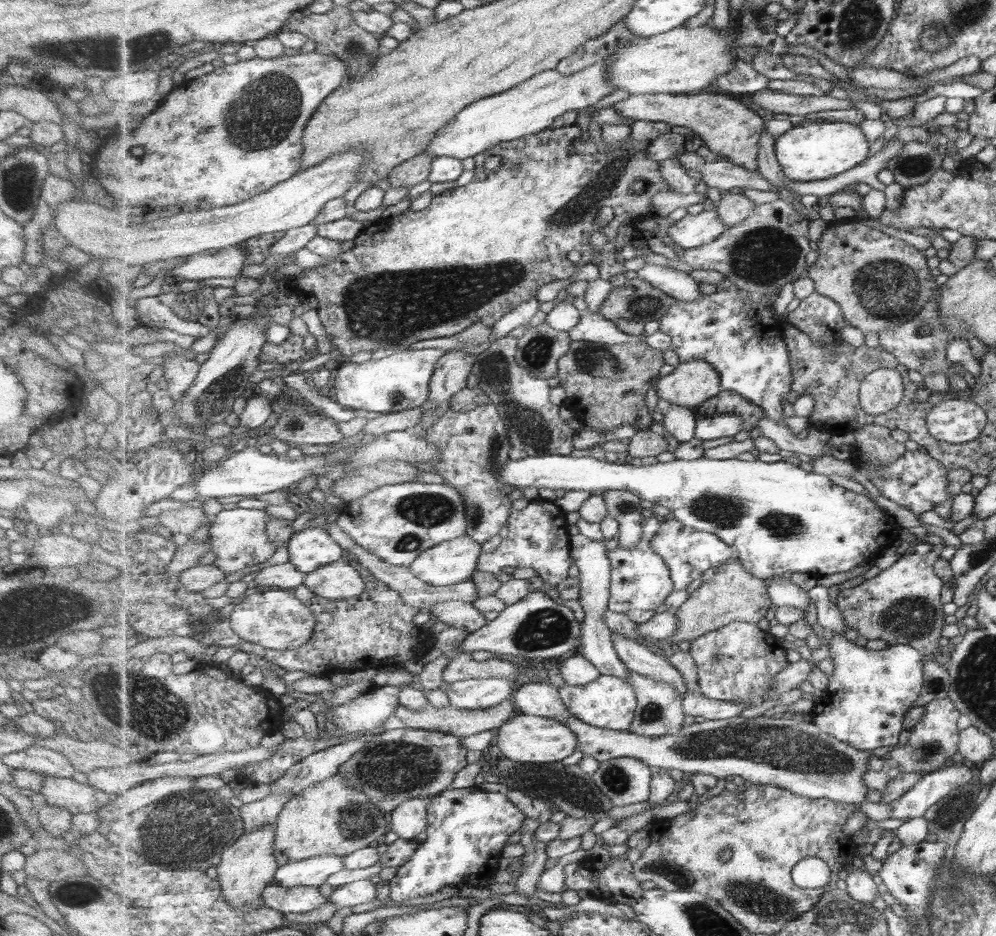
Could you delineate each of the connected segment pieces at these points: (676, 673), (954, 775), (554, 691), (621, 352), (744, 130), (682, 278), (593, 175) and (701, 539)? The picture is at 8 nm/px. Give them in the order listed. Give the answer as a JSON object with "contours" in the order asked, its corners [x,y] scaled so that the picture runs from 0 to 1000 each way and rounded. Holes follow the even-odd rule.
{"contours":[[[[615,679],[617,696],[621,703],[638,718],[643,718],[649,723],[657,724],[659,728],[668,728],[678,732],[682,744],[687,746],[691,740],[691,733],[686,720],[666,699],[658,699],[652,692],[643,687],[633,684],[628,679]]],[[[958,815],[951,817],[950,819],[941,822],[939,825],[930,826],[926,833],[924,833],[920,840],[918,840],[911,848],[905,850],[901,855],[894,857],[893,859],[887,859],[885,857],[872,857],[868,856],[864,859],[860,859],[865,863],[865,866],[874,876],[891,876],[901,875],[904,879],[919,874],[925,874],[930,871],[930,868],[941,857],[945,857],[947,853],[953,850],[957,844],[970,838],[978,835],[982,829],[982,821],[971,815]]],[[[530,728],[516,737],[516,749],[523,763],[543,765],[567,772],[573,761],[565,752],[561,736],[551,729]]],[[[575,364],[572,375],[561,385],[557,409],[569,417],[565,433],[599,463],[613,462],[628,453],[638,458],[652,457],[656,444],[648,427],[650,419],[662,407],[666,391],[665,375],[648,364],[613,369]]],[[[719,98],[686,101],[648,100],[634,101],[613,115],[627,126],[623,132],[633,137],[640,128],[650,128],[694,138],[702,144],[714,165],[724,166],[724,169],[740,175],[746,181],[761,183],[762,150],[766,137],[768,137],[768,128],[762,124],[762,116],[751,109],[746,113],[742,106],[739,107],[733,100]]],[[[650,281],[640,290],[640,294],[656,306],[667,310],[679,321],[699,323],[707,317],[707,314],[704,314],[704,310],[702,310],[701,299],[698,299],[698,296],[690,291]]],[[[567,135],[565,137],[561,137],[559,139],[557,138],[549,138],[545,139],[545,141],[540,143],[535,143],[530,146],[523,147],[521,150],[515,150],[513,152],[503,152],[503,155],[497,156],[497,158],[493,160],[489,160],[489,162],[481,165],[479,168],[476,169],[476,172],[478,173],[478,191],[473,193],[473,197],[464,199],[464,200],[457,200],[454,203],[449,203],[441,207],[437,207],[434,209],[433,217],[430,219],[430,221],[422,224],[421,226],[415,226],[415,224],[408,224],[401,231],[395,231],[389,235],[382,235],[379,238],[376,238],[374,240],[367,244],[362,250],[362,252],[358,253],[356,255],[356,263],[355,266],[350,269],[344,269],[344,271],[340,272],[338,277],[334,277],[332,280],[328,281],[327,283],[321,283],[320,285],[307,287],[306,291],[300,292],[299,294],[292,295],[294,296],[293,304],[297,310],[301,310],[301,312],[306,312],[308,315],[315,316],[317,321],[319,321],[319,329],[318,334],[321,341],[321,344],[323,345],[323,348],[325,349],[325,353],[327,354],[328,359],[331,362],[331,366],[334,368],[335,372],[337,372],[337,377],[342,379],[345,384],[350,382],[351,380],[354,380],[354,378],[358,378],[358,376],[377,376],[377,374],[381,374],[381,372],[394,372],[397,374],[404,374],[409,373],[413,368],[417,368],[417,365],[421,365],[421,363],[431,363],[431,361],[443,361],[443,359],[455,359],[458,357],[461,357],[463,354],[466,354],[467,351],[470,351],[471,349],[474,349],[475,346],[477,346],[479,343],[486,344],[488,347],[491,347],[494,349],[498,344],[501,344],[507,335],[511,335],[514,331],[517,331],[519,327],[522,325],[525,325],[525,323],[529,323],[530,321],[533,321],[534,318],[537,318],[540,316],[540,310],[547,306],[547,303],[551,303],[553,301],[561,301],[562,299],[571,299],[574,295],[576,295],[580,287],[584,286],[588,282],[591,282],[594,280],[595,272],[597,270],[597,266],[593,264],[591,253],[597,249],[597,248],[603,248],[607,252],[611,252],[613,254],[613,259],[617,259],[617,254],[619,254],[619,246],[623,244],[627,239],[629,240],[636,240],[638,237],[644,237],[647,235],[650,235],[655,232],[654,224],[652,221],[654,220],[654,210],[658,209],[660,205],[666,205],[666,206],[672,206],[675,207],[675,205],[672,203],[672,199],[670,198],[670,194],[666,192],[664,189],[664,184],[662,184],[662,177],[660,173],[656,173],[656,171],[650,171],[649,167],[649,158],[654,154],[654,151],[638,151],[636,150],[636,144],[633,143],[630,145],[629,149],[619,151],[617,153],[613,154],[606,154],[604,150],[602,150],[602,153],[593,152],[597,151],[595,145],[592,147],[589,152],[583,152],[583,137],[581,135]],[[493,167],[501,167],[503,168],[503,175],[499,181],[490,182],[487,179],[487,173],[493,169]],[[605,220],[612,220],[616,225],[616,233],[612,236],[611,239],[609,239],[605,244],[600,244],[595,239],[595,235],[597,235],[597,231],[599,231],[599,226],[605,222]],[[573,267],[579,267],[583,271],[583,277],[578,281],[572,280],[571,276],[569,276],[569,271],[573,269]]],[[[678,552],[666,554],[662,568],[655,575],[654,583],[658,591],[668,597],[668,601],[672,604],[674,619],[678,626],[677,631],[689,630],[696,620],[704,619],[706,611],[719,609],[724,603],[730,603],[734,597],[741,596],[739,587],[732,583],[732,580],[722,575],[720,571],[698,566]]]]}

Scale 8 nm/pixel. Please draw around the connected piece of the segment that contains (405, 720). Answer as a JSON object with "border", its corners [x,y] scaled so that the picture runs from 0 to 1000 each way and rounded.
{"border":[[[511,748],[506,749],[499,755],[480,759],[459,756],[454,753],[447,756],[437,756],[437,754],[433,754],[433,752],[429,753],[429,755],[423,760],[415,760],[411,757],[411,755],[407,755],[403,752],[397,757],[397,767],[402,774],[406,774],[407,777],[450,782],[461,788],[469,788],[487,781],[495,780],[495,778],[501,779],[502,776],[505,776],[511,768],[517,767],[517,765],[519,765],[519,761],[517,761],[517,756]]]}

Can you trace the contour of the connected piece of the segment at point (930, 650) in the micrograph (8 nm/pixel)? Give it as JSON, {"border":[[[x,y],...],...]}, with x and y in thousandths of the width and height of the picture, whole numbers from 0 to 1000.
{"border":[[[939,587],[931,592],[906,593],[902,599],[885,610],[878,618],[870,619],[861,626],[848,629],[841,635],[839,643],[844,649],[844,655],[848,659],[850,671],[856,671],[861,678],[872,684],[887,684],[892,689],[912,689],[924,694],[931,702],[935,702],[943,694],[943,684],[947,682],[947,669],[949,669],[949,656],[947,656],[947,643],[945,643],[945,630],[947,620],[939,613],[937,604],[943,597]]]}

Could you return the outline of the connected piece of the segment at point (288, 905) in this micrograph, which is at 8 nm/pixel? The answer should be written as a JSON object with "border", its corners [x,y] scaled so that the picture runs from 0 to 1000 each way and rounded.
{"border":[[[275,940],[265,951],[263,958],[268,969],[286,976],[310,974],[333,964],[333,959],[324,957],[317,947],[286,949]]]}

